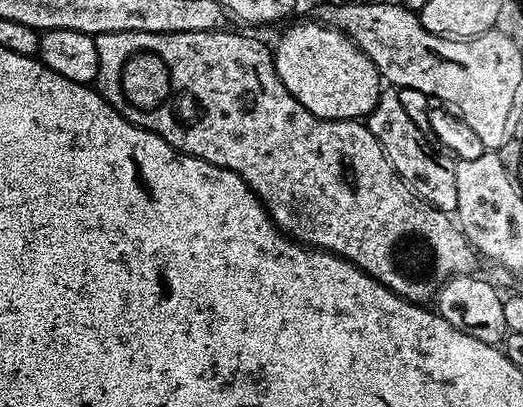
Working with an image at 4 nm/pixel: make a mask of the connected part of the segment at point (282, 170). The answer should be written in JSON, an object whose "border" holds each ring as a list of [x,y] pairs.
{"border":[[[222,29],[203,33],[103,33],[95,38],[95,49],[99,53],[99,69],[95,80],[96,90],[109,102],[113,110],[119,112],[127,121],[148,131],[154,131],[163,141],[172,145],[174,151],[182,155],[194,155],[211,165],[231,169],[257,194],[258,201],[264,205],[275,226],[290,239],[310,248],[330,251],[348,263],[353,263],[359,270],[379,281],[396,295],[402,295],[410,303],[428,304],[452,275],[468,275],[479,262],[468,239],[462,233],[454,216],[447,211],[430,205],[413,192],[413,188],[397,175],[397,170],[389,164],[389,158],[383,153],[379,141],[364,122],[356,119],[320,119],[297,100],[283,85],[277,67],[273,63],[273,51],[265,43],[252,39],[249,35],[240,35],[237,31]]]}

